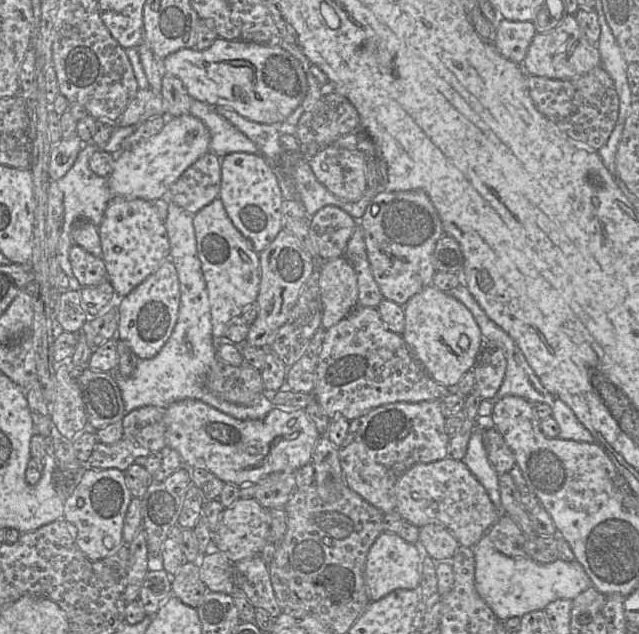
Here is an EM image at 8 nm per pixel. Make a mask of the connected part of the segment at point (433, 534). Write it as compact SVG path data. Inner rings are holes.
M428 524L420 528L419 545L437 563L451 561L460 546L455 536L438 524Z

